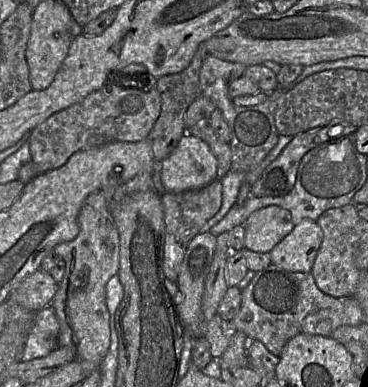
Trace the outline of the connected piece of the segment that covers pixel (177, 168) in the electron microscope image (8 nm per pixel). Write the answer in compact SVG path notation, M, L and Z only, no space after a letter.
M185 134L159 166L165 192L201 189L218 179L218 163L209 145Z

